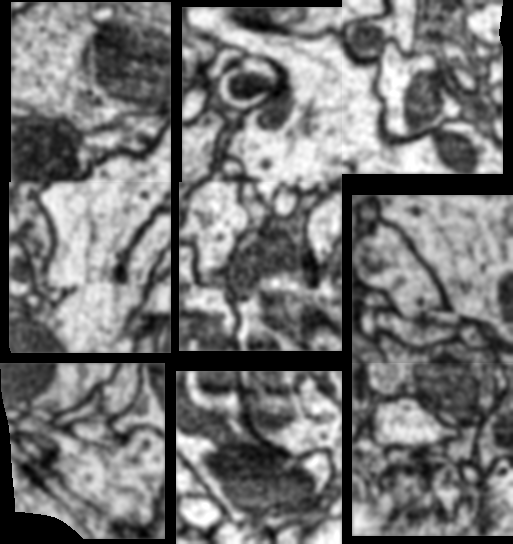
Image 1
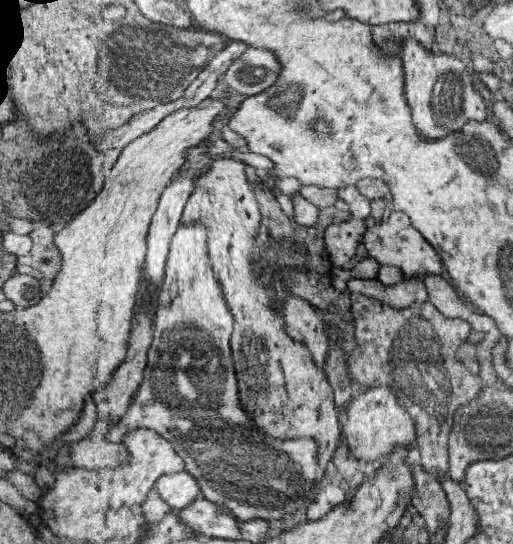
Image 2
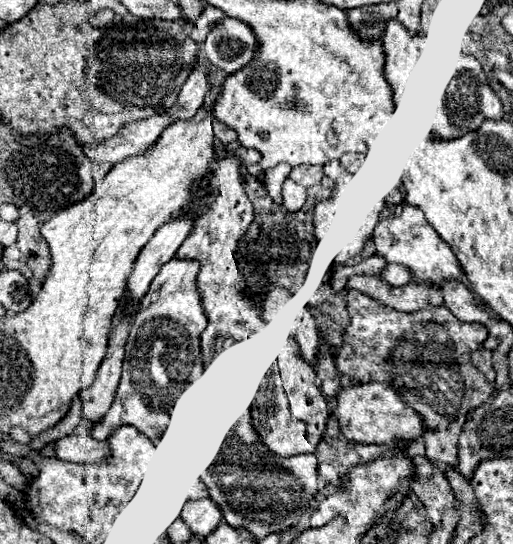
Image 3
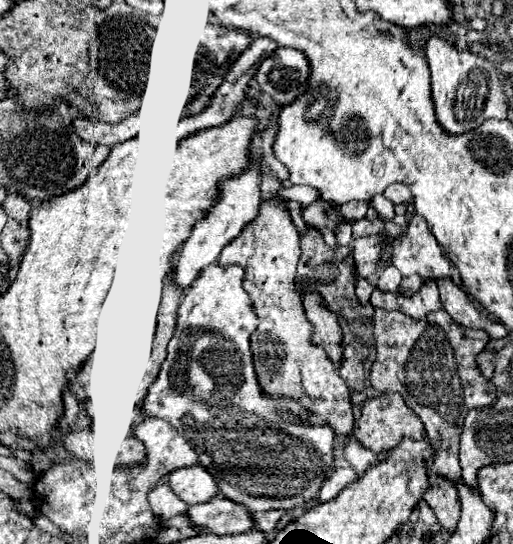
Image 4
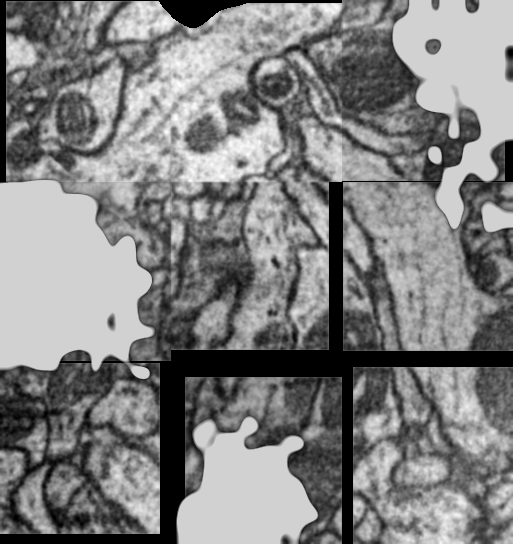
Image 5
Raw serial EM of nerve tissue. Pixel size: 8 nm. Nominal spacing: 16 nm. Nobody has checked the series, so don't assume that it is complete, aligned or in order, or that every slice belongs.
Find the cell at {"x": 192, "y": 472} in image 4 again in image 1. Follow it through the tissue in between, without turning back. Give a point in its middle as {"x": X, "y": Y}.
{"x": 201, "y": 514}

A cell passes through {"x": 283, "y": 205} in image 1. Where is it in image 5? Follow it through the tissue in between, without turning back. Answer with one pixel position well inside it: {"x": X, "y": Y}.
{"x": 201, "y": 208}

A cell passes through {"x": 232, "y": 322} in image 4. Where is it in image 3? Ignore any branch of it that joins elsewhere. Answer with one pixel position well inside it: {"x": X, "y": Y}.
{"x": 160, "y": 391}

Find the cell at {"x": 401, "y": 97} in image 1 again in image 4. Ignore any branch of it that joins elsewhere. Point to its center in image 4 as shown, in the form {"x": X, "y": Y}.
{"x": 464, "y": 90}

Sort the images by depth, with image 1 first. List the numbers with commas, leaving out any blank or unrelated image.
1, 3, 2, 5, 4

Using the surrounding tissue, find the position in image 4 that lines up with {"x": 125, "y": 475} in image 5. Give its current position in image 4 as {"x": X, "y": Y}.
{"x": 391, "y": 491}

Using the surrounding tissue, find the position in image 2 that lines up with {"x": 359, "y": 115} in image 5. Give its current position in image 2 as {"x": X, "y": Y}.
{"x": 154, "y": 104}

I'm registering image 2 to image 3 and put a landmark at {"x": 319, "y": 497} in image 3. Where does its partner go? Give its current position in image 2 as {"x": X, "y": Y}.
{"x": 317, "y": 490}

